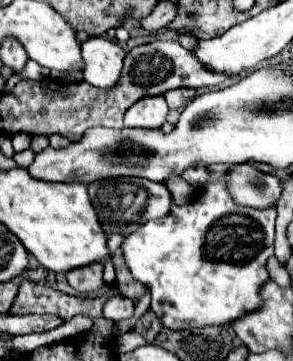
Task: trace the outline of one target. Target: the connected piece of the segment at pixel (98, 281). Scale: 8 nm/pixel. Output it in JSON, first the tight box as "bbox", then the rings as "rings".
{"bbox":[67,264,105,294],"rings":[[[89,264],[87,268],[71,270],[71,272],[67,272],[67,282],[79,294],[97,292],[99,288],[105,286],[105,282],[103,282],[103,264]]]}

